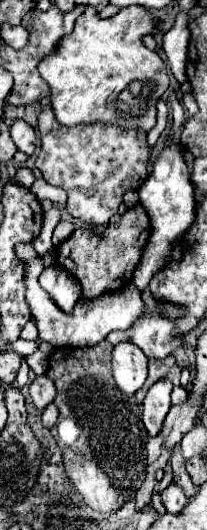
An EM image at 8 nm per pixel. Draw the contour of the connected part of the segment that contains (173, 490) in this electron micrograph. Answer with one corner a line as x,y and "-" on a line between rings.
169,483
169,485
163,489
161,499
163,499
163,505
165,505
165,509
167,509
169,513
179,513
179,511
185,507
185,503
187,503
187,499
185,499
185,495
183,495
183,489
181,489
177,483

